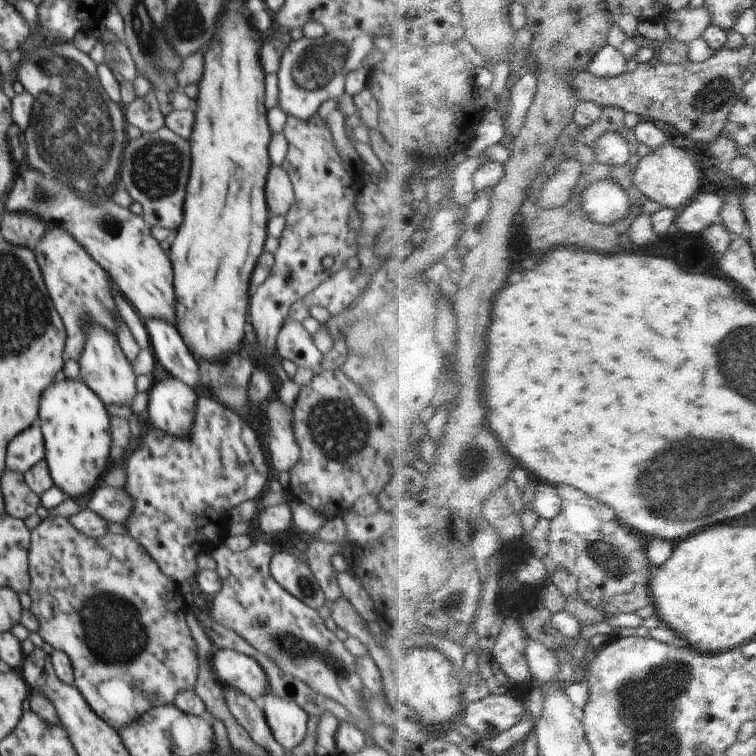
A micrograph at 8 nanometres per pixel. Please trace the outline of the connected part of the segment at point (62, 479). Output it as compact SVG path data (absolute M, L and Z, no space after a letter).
M62 375L42 393L39 418L45 442L44 459L54 486L66 497L90 494L106 473L112 439L110 416L104 406L89 386Z

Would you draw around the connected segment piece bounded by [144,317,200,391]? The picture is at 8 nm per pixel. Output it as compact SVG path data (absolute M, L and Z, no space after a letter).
M150 317L144 325L156 361L159 361L172 377L180 378L180 381L198 391L198 364L192 353L188 352L174 324L158 317Z

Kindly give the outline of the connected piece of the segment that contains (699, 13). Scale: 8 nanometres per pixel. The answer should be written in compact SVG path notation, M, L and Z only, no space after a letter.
M688 5L686 8L670 14L665 24L672 38L692 43L704 36L706 30L713 24L713 16L710 10L704 6Z

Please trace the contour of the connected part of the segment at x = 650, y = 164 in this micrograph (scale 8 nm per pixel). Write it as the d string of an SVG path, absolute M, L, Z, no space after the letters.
M672 141L662 148L647 150L640 166L634 173L637 188L652 201L662 202L665 207L678 208L682 204L690 204L699 194L702 182L702 170L696 164L694 156L688 152L688 145Z

